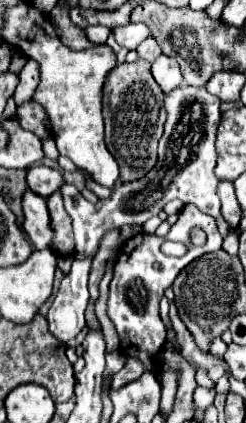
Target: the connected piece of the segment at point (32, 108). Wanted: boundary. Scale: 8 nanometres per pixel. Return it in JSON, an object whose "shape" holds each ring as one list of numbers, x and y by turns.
{"shape":[[25,102,23,106,17,108,17,116,21,120,21,126,25,130,31,130,33,134,37,134,39,138,45,138,51,134,51,128,49,128,49,118,47,114,43,112,43,108,35,102]]}

